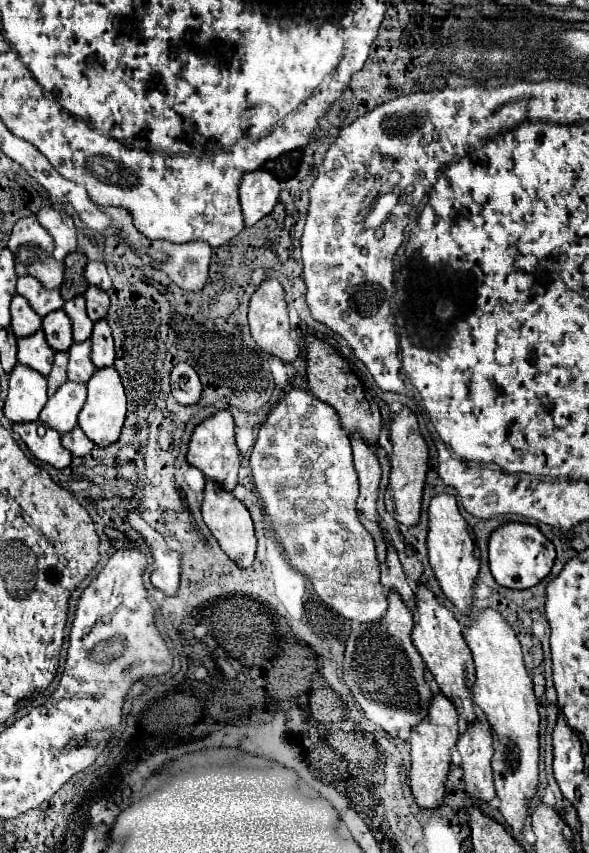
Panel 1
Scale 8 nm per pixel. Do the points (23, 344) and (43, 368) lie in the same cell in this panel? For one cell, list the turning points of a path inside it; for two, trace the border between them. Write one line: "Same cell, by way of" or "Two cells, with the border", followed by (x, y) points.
Same cell, by way of (30, 357)

